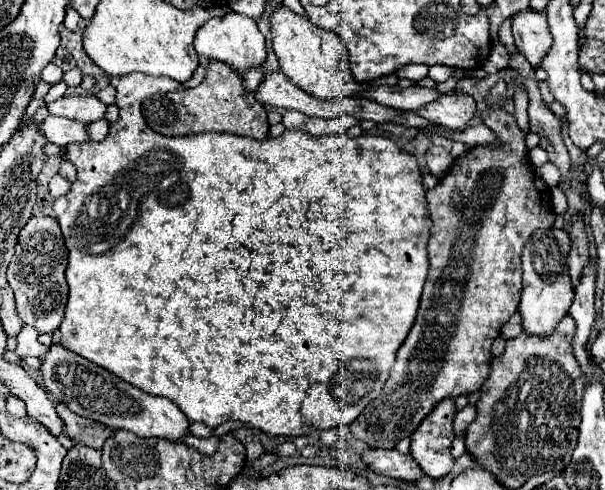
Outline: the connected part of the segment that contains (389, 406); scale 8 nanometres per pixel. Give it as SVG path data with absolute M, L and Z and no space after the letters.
M491 105L485 113L483 113L483 121L487 127L491 127L503 141L503 147L499 149L493 149L493 147L473 147L473 149L467 149L463 155L459 155L449 173L437 183L435 189L427 191L425 199L427 199L427 209L429 209L429 219L431 219L431 237L429 237L429 275L427 275L427 281L425 281L425 287L423 287L423 295L421 295L421 305L419 305L419 311L417 311L417 319L405 339L405 343L399 347L397 351L397 361L391 369L391 377L389 381L385 383L381 395L371 401L363 413L349 425L351 427L351 433L357 437L357 439L363 439L365 443L369 443L371 447L395 447L399 439L403 437L409 437L415 427L423 421L423 417L435 407L435 403L439 403L441 399L445 397L457 397L461 393L473 393L477 391L483 381L487 379L489 375L489 363L491 363L491 343L495 341L495 337L499 335L501 327L509 321L509 317L517 311L517 301L521 297L521 249L525 245L525 241L533 235L535 229L541 229L541 227L551 227L553 221L555 221L555 213L553 213L553 207L551 207L551 199L549 199L549 187L545 185L545 181L537 175L537 171L529 165L529 159L527 159L527 147L525 147L525 135L521 133L521 129L517 127L515 123L515 117L511 113L507 113L501 105Z

